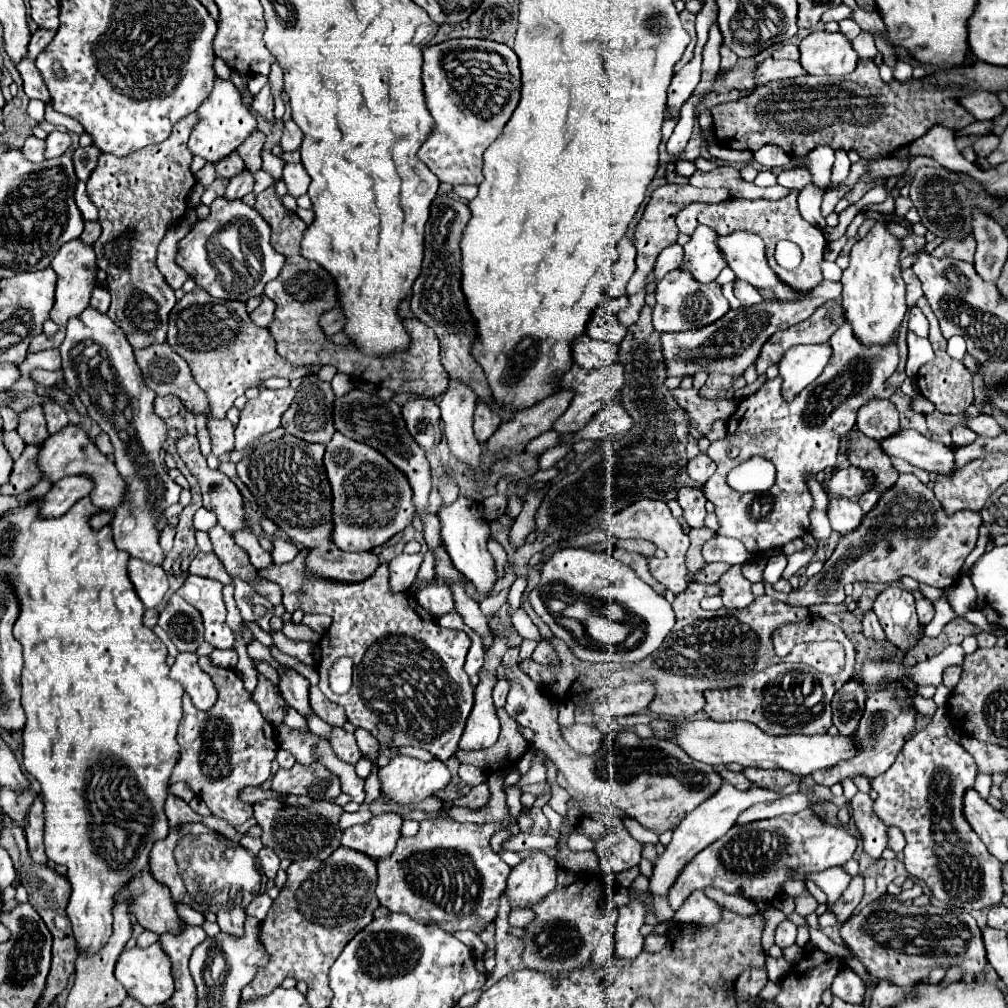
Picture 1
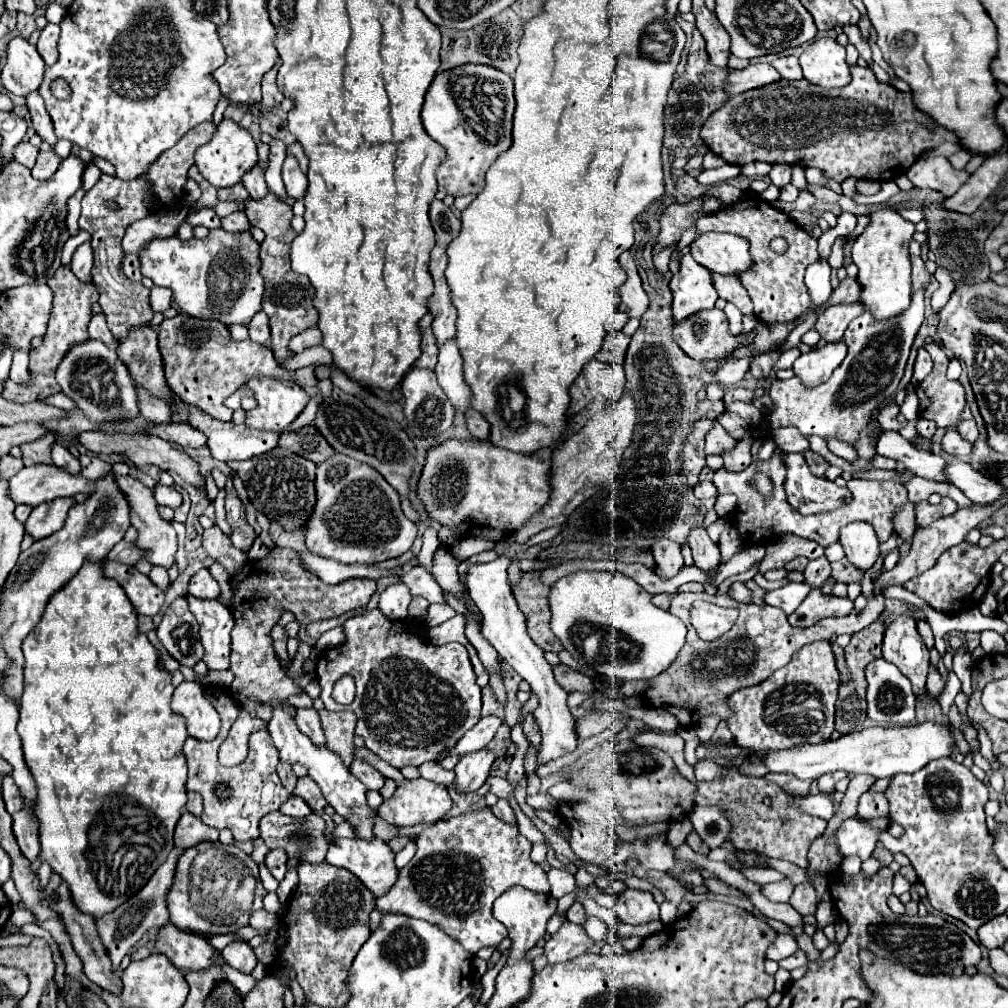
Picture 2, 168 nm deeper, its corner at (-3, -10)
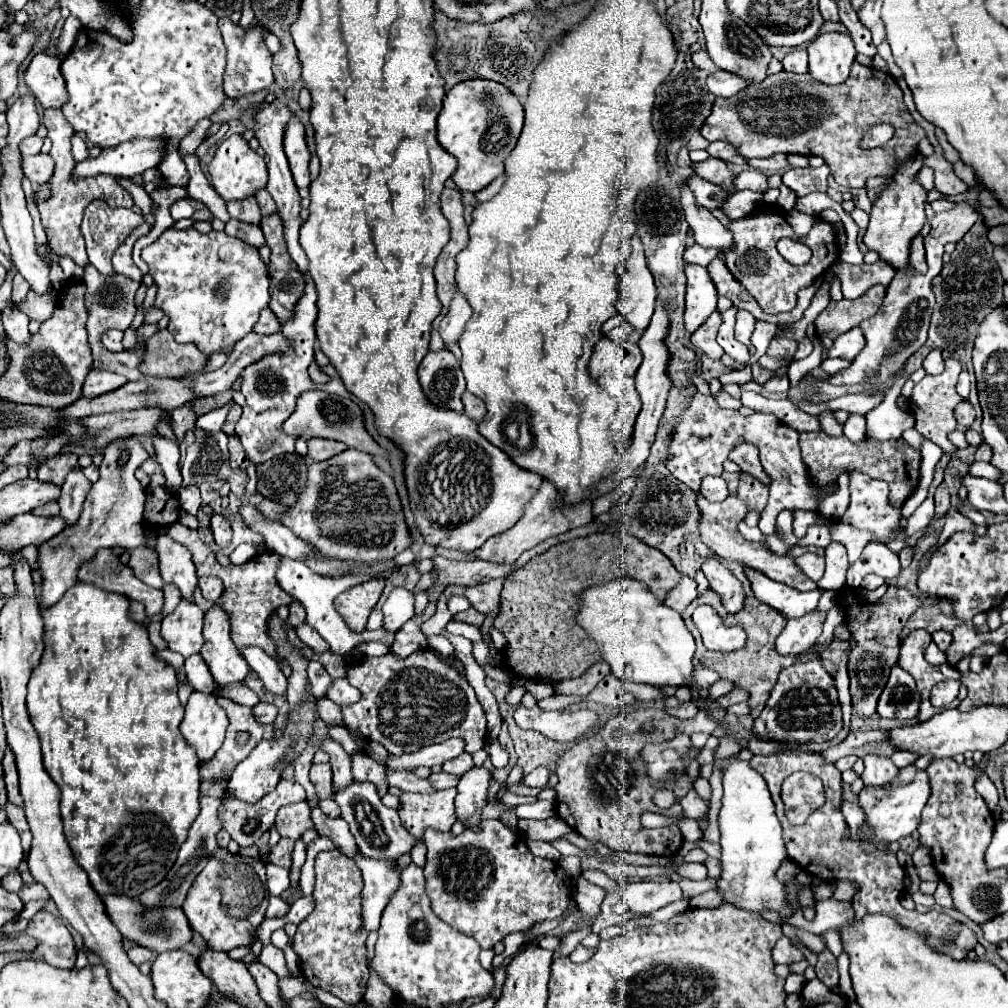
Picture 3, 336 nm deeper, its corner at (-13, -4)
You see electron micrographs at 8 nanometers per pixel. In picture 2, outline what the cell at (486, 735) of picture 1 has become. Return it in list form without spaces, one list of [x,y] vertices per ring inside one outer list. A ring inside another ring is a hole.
[[[481,748],[477,752],[469,752],[461,756],[455,766],[457,790],[475,792],[487,780],[493,762],[495,762],[495,754],[489,748]]]

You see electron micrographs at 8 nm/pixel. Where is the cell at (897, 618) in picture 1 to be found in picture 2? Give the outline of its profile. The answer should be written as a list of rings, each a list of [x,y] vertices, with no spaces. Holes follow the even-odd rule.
[[[901,614],[885,628],[883,656],[911,680],[917,696],[927,694],[925,680],[929,670],[929,648],[923,644],[911,616]]]

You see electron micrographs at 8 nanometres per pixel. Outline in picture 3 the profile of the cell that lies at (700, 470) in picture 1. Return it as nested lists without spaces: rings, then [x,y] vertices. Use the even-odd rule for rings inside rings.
[[[705,476],[699,490],[709,502],[723,502],[729,496],[727,482],[721,476]]]

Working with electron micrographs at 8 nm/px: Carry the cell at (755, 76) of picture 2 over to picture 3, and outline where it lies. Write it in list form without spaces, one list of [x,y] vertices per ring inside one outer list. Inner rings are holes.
[[[717,70],[715,74],[711,74],[707,78],[707,90],[713,94],[713,96],[733,96],[737,94],[739,90],[743,90],[749,82],[743,82],[741,78],[735,78],[735,74],[727,74],[725,70]]]

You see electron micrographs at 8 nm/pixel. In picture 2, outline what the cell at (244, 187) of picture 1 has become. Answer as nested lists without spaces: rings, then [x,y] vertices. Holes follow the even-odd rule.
[[[233,212],[229,216],[225,216],[221,220],[221,226],[227,230],[227,232],[243,232],[243,230],[249,230],[249,220],[245,216],[245,212]]]

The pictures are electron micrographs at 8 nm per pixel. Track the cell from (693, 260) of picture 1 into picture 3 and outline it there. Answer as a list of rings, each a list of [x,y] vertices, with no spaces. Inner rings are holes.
[[[687,264],[687,306],[685,306],[685,328],[687,332],[695,332],[717,308],[715,284],[711,282],[707,268]]]

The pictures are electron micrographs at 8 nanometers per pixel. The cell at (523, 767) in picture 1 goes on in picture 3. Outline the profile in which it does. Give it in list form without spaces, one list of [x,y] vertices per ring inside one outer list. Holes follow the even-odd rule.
[[[483,820],[479,832],[465,830],[459,836],[427,830],[423,842],[427,846],[425,878],[433,912],[449,926],[475,938],[481,948],[493,948],[511,932],[525,932],[537,922],[561,916],[573,898],[573,878],[567,876],[557,862],[533,856],[521,834],[511,832],[499,820]]]

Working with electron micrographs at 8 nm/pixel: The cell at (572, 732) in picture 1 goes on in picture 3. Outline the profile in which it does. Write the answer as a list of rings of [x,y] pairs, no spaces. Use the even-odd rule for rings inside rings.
[[[541,766],[541,768],[525,774],[525,776],[519,780],[519,784],[523,784],[523,786],[533,786],[533,788],[545,788],[545,786],[547,786],[547,776],[549,776],[549,768]]]

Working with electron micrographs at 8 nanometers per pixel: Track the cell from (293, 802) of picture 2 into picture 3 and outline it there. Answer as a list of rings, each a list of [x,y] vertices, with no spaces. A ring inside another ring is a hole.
[[[319,808],[311,810],[311,820],[315,822],[315,830],[323,836],[327,836],[341,854],[345,854],[347,858],[353,858],[355,854],[359,854],[359,848],[353,840],[353,834],[349,832],[349,826],[343,818],[327,818]]]

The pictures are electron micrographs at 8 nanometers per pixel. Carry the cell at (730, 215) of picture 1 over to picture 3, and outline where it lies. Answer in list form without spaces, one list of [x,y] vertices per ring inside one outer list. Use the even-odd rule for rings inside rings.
[[[777,212],[751,214],[747,218],[739,218],[739,220],[731,222],[729,230],[733,232],[733,242],[727,250],[723,250],[725,266],[729,268],[733,278],[737,282],[741,282],[741,286],[757,300],[757,304],[761,306],[761,310],[765,314],[789,312],[795,306],[795,300],[797,300],[795,296],[797,296],[799,288],[809,286],[815,278],[825,274],[839,260],[839,246],[835,246],[835,236],[837,236],[835,228],[833,228],[833,224],[829,224],[825,220],[815,222],[815,226],[809,230],[809,234],[805,238],[801,238],[801,242],[807,244],[813,252],[813,258],[805,266],[789,264],[787,260],[783,260],[783,256],[779,256],[779,252],[775,248],[775,244],[781,238],[795,236],[791,226],[787,224],[785,214],[777,214]]]

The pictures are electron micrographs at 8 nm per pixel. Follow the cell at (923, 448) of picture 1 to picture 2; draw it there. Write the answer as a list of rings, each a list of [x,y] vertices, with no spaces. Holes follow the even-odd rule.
[[[951,458],[945,462],[943,474],[945,474],[947,482],[957,486],[971,502],[989,504],[989,502],[1003,496],[1003,488],[997,480],[983,476],[971,464],[961,462],[957,458]]]

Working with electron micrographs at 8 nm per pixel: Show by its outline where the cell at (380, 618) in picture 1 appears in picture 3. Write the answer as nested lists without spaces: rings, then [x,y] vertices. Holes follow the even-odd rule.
[[[419,650],[405,660],[393,654],[365,658],[365,662],[349,666],[347,680],[361,692],[357,704],[341,708],[347,728],[357,730],[371,742],[383,744],[389,754],[411,754],[425,744],[437,744],[449,738],[465,740],[469,754],[485,746],[487,720],[475,690],[433,650]]]

